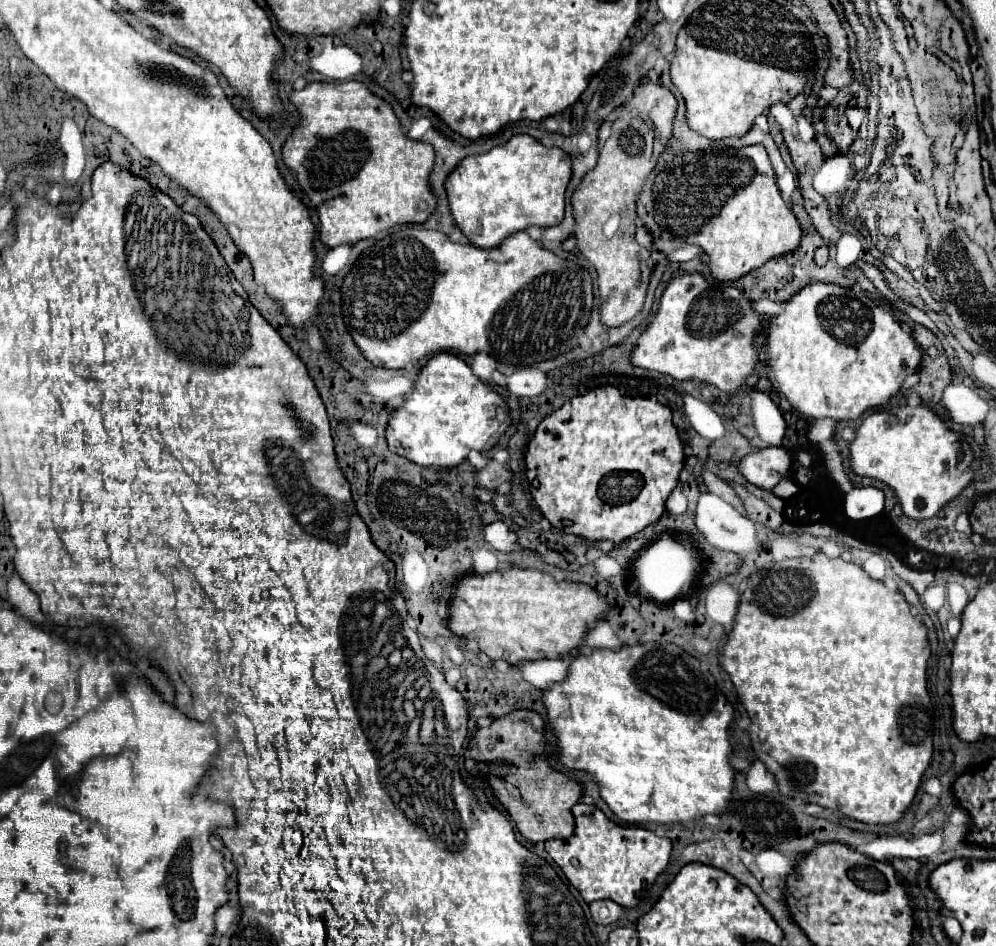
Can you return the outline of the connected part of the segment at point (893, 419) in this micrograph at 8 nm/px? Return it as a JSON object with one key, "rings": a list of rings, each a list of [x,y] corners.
{"rings":[[[901,405],[879,409],[879,413],[871,413],[863,419],[863,423],[855,429],[855,439],[849,443],[851,471],[859,477],[871,477],[875,481],[889,485],[895,491],[903,513],[911,519],[933,517],[943,505],[955,499],[973,481],[973,477],[953,477],[953,473],[965,471],[967,467],[971,467],[971,463],[973,463],[971,447],[957,433],[947,429],[943,417],[935,415],[925,405],[917,407]]]}

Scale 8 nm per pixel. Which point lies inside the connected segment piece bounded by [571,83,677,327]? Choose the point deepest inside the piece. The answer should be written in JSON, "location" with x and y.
{"location":[609,191]}

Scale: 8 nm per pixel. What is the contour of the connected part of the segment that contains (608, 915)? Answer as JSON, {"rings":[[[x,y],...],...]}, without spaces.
{"rings":[[[593,901],[589,903],[589,911],[595,923],[599,925],[611,925],[619,919],[619,915],[623,913],[623,907],[617,905],[615,901]]]}

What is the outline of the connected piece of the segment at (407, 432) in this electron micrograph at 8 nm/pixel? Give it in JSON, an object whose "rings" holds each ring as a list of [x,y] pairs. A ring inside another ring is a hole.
{"rings":[[[439,353],[419,369],[415,389],[389,415],[385,439],[387,447],[425,467],[455,467],[463,463],[469,451],[489,451],[511,421],[499,421],[495,401],[501,401],[487,385],[483,385],[469,365],[451,353]]]}

